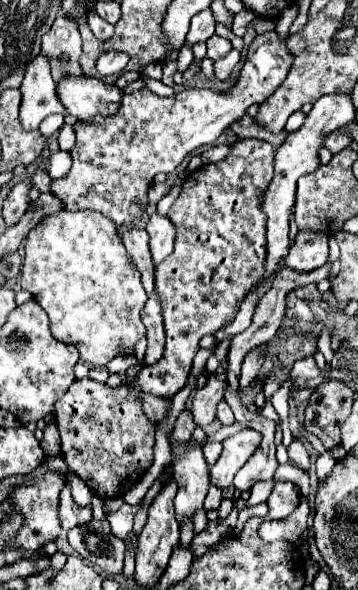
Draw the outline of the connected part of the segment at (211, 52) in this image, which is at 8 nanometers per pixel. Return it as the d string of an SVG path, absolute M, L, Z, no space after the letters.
M219 35L207 39L207 57L209 57L209 59L217 61L217 59L225 57L229 51L231 51L231 43L229 43L229 39L219 37Z

